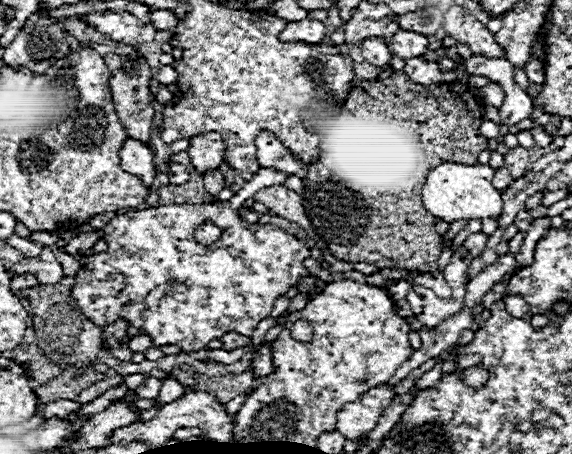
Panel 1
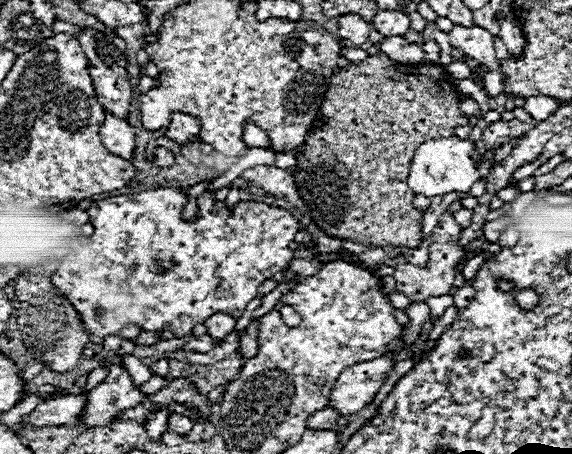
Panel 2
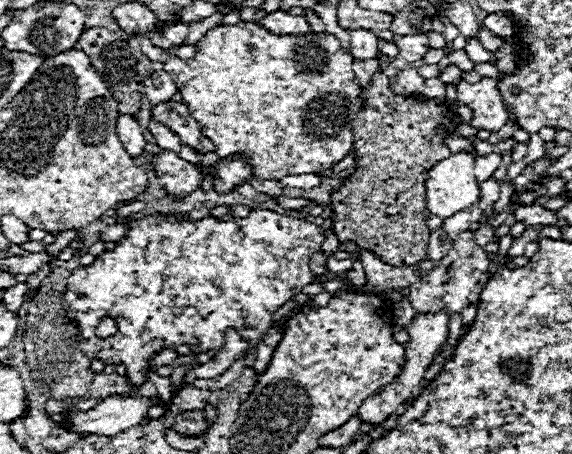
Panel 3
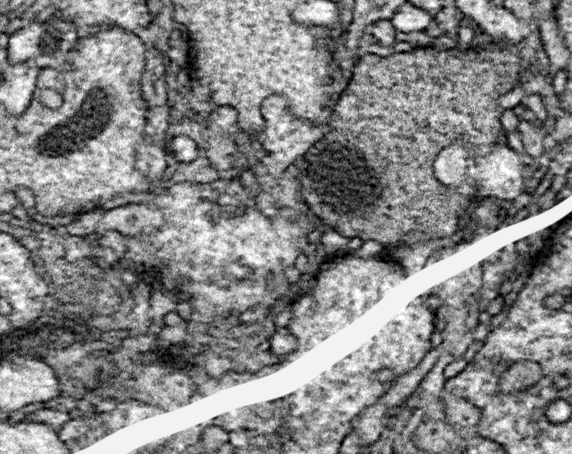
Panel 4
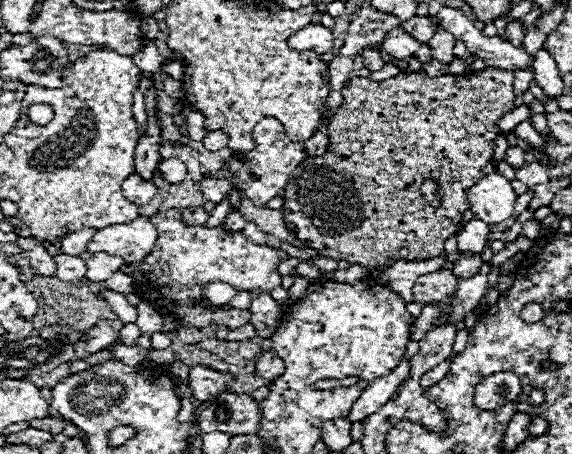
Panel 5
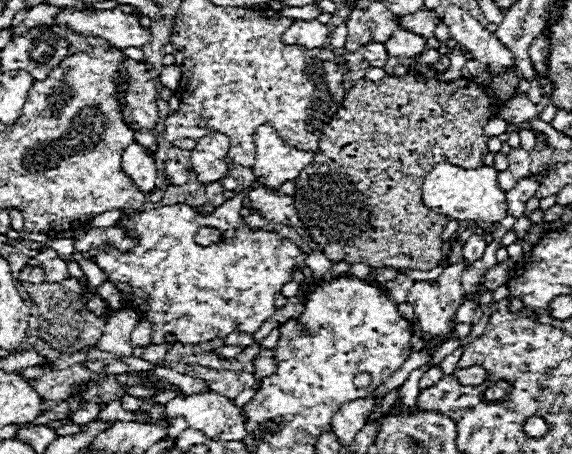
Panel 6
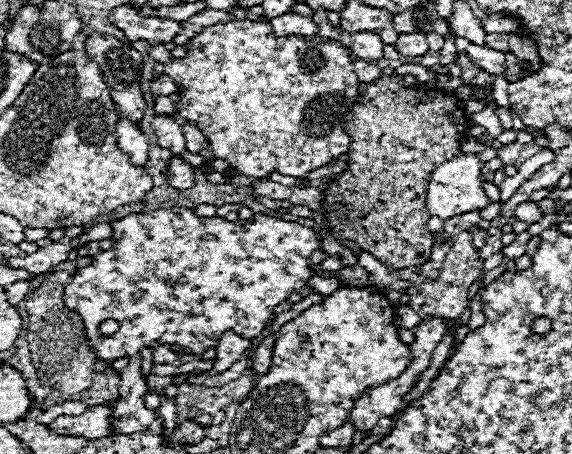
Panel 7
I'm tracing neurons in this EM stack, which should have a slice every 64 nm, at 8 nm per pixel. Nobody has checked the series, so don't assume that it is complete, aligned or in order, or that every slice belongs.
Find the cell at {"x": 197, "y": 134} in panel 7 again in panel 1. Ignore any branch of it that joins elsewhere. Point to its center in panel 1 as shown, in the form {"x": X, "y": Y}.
{"x": 206, "y": 151}

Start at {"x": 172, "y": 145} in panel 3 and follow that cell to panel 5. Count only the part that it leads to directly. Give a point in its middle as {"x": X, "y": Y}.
{"x": 238, "y": 71}

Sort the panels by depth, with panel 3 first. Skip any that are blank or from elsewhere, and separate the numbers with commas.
3, 7, 2, 1, 6, 4, 5

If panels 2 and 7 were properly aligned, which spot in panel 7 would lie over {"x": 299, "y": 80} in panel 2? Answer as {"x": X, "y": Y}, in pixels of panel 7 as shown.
{"x": 317, "y": 100}

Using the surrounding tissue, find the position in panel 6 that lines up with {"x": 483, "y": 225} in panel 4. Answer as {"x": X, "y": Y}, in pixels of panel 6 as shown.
{"x": 469, "y": 249}

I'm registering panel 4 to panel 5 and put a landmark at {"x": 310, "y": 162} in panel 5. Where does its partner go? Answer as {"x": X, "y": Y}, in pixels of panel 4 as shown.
{"x": 320, "y": 138}

